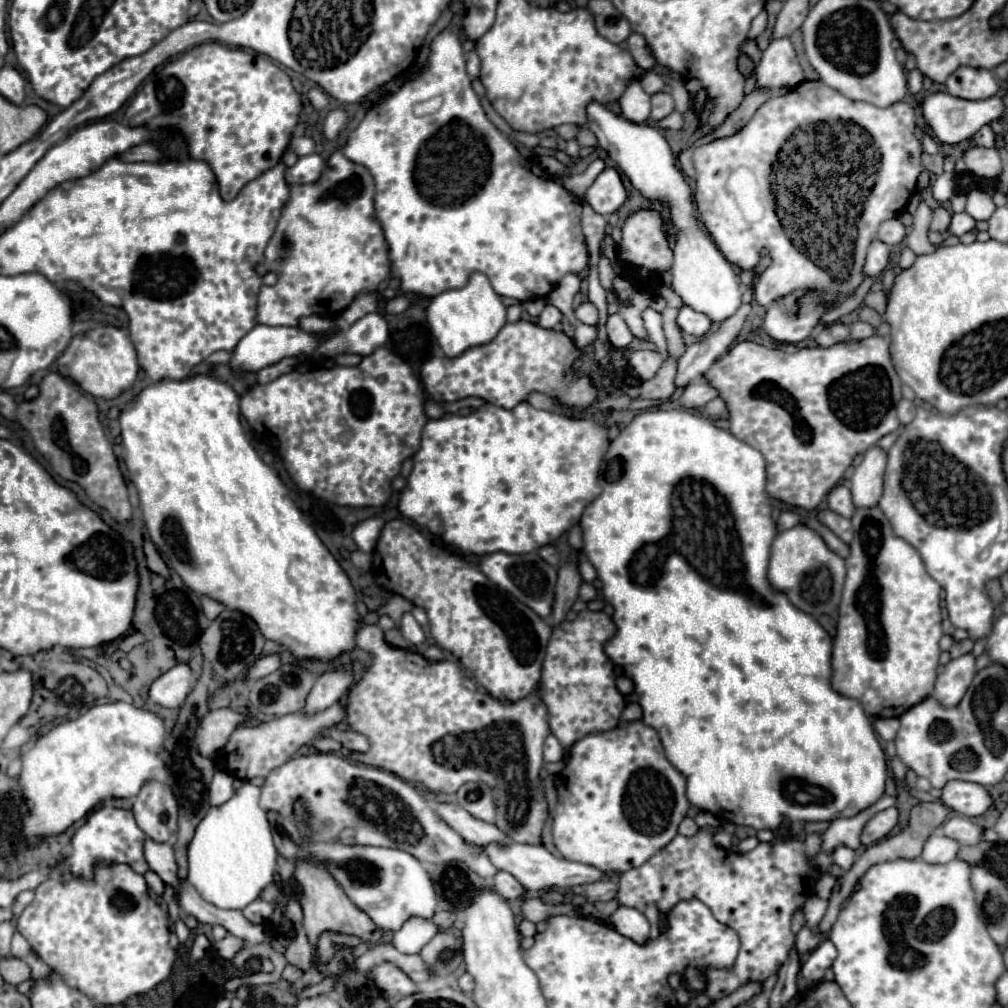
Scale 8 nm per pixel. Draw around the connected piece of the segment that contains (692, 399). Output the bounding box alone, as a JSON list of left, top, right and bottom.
[679,382,717,410]

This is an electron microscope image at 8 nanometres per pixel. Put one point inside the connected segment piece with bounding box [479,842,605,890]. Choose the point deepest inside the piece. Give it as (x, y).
(535, 867)

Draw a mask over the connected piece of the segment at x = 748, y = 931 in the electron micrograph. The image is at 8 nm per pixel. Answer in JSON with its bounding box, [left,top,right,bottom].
[617,830,821,1000]

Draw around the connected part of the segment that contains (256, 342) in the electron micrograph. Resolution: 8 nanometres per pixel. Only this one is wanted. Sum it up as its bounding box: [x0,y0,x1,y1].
[229,324,321,372]

